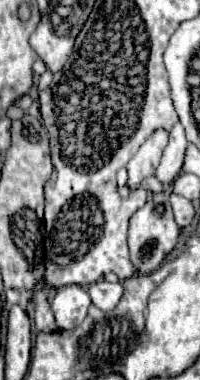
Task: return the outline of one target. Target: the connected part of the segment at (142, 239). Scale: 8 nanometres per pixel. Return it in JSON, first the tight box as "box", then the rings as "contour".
{"box":[128,192,180,274],"contour":[[[162,192],[152,194],[152,200],[148,200],[130,220],[130,232],[128,232],[130,260],[138,268],[140,274],[148,274],[156,270],[180,240],[180,228],[172,216],[172,208],[168,199],[168,196]]]}

